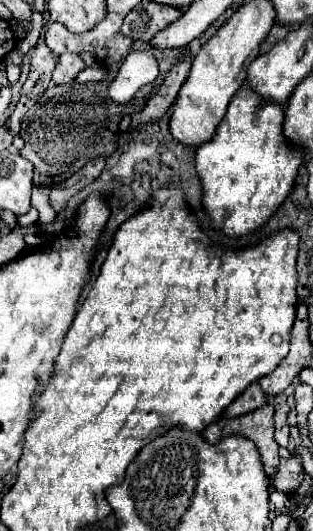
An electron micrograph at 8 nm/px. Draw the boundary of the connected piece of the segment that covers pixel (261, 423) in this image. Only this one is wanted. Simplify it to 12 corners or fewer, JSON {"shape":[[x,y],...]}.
{"shape":[[273,404],[245,416],[221,416],[203,430],[207,442],[235,434],[255,440],[273,484],[279,446]]}

